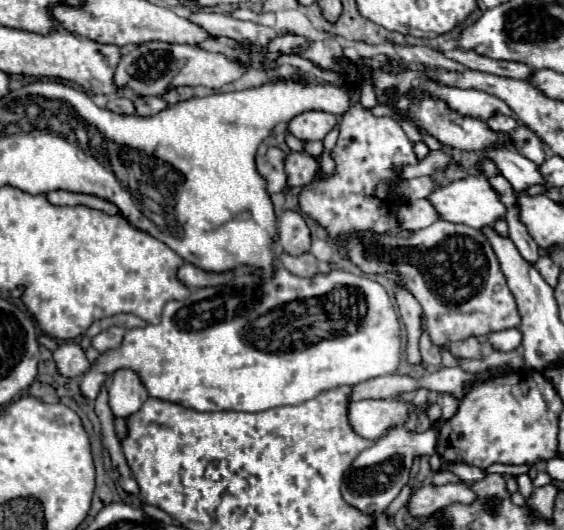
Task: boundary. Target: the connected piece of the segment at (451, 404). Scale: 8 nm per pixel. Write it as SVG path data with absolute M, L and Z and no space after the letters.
M444 394L444 396L442 396L442 400L440 400L440 408L442 408L442 418L444 418L444 420L448 420L448 418L452 418L452 416L456 414L458 400L456 400L456 398L452 398L452 396L448 396L448 394Z

